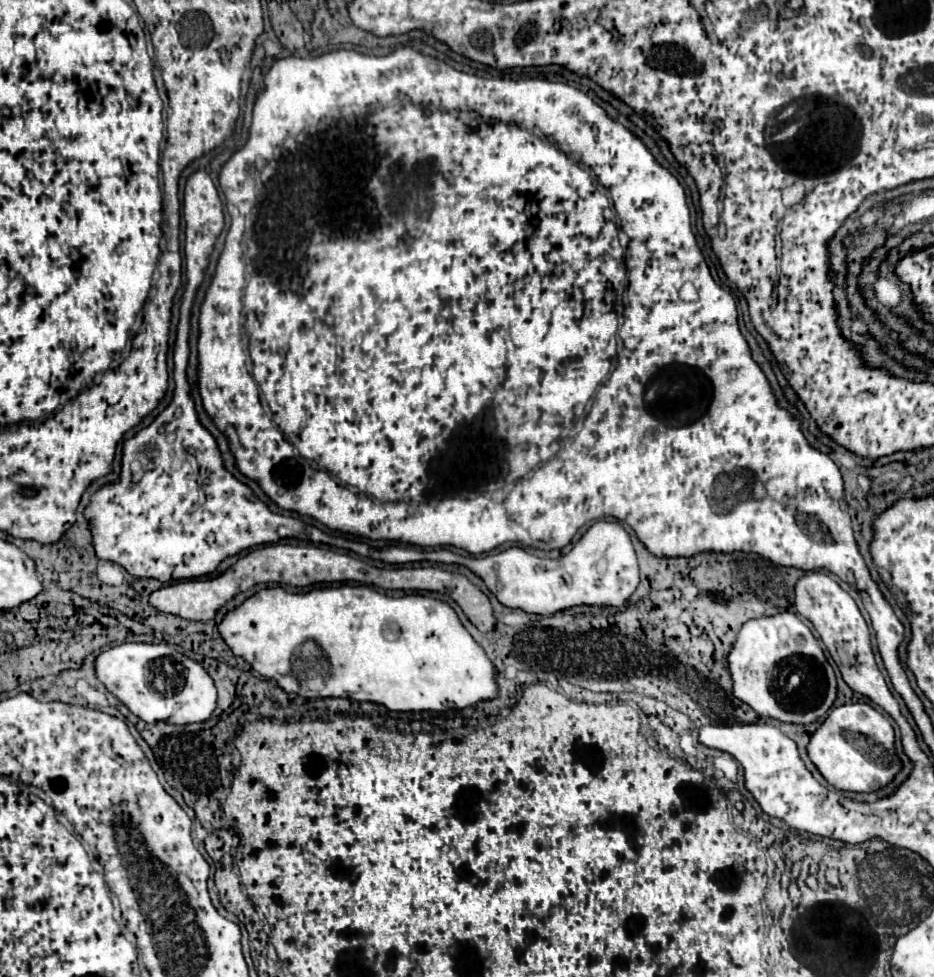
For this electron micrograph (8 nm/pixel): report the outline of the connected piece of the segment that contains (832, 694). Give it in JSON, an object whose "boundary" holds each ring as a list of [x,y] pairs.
{"boundary":[[[774,615],[744,623],[738,631],[738,639],[728,655],[730,673],[734,681],[734,697],[750,705],[758,715],[770,717],[782,723],[810,725],[824,717],[836,701],[836,675],[824,657],[812,631],[796,615]]]}

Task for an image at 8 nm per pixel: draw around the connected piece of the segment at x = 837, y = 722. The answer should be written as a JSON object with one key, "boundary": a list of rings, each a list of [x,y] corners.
{"boundary":[[[852,703],[830,711],[828,719],[810,739],[808,757],[832,787],[852,793],[870,793],[892,783],[902,771],[902,763],[898,763],[894,753],[894,741],[894,729],[884,715],[866,703]]]}

